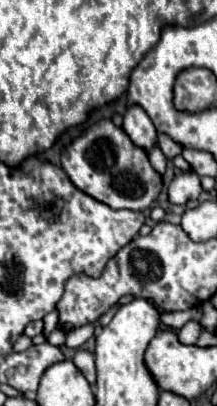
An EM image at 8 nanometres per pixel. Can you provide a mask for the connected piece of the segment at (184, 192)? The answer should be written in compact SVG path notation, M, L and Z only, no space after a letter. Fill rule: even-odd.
M183 172L173 178L169 186L169 202L185 206L189 200L197 200L201 196L201 182L195 172Z

